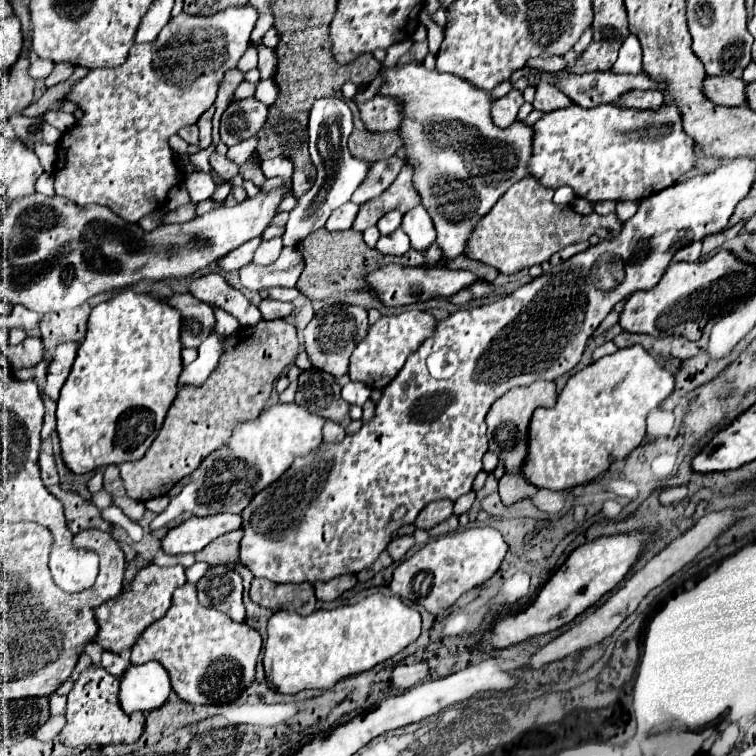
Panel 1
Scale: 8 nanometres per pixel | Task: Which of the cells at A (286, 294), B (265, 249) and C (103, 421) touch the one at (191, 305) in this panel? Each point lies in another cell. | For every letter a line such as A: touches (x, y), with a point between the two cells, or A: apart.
A: apart
B: apart
C: touches (180, 317)

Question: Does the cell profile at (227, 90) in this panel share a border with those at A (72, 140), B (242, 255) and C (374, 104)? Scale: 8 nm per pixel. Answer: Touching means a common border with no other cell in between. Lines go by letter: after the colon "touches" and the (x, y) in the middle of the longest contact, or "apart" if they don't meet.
A: touches (220, 82)
B: apart
C: apart

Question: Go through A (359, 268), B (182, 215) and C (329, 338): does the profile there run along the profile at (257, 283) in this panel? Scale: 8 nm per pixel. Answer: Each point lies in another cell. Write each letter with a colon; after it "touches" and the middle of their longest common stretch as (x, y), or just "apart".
A: touches (303, 264)
B: apart
C: apart

